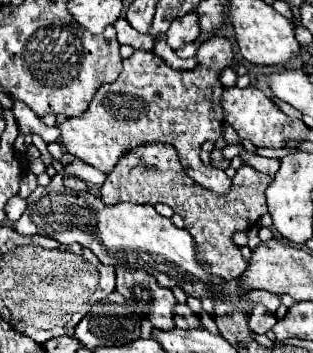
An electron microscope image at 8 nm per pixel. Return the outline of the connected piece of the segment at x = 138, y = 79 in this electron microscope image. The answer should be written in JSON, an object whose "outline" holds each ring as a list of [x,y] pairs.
{"outline":[[[223,36],[207,38],[207,42],[199,46],[197,66],[193,70],[173,70],[155,52],[135,50],[131,58],[123,60],[123,70],[119,78],[111,84],[103,84],[95,92],[95,98],[91,100],[87,112],[83,112],[83,116],[67,118],[61,124],[61,144],[67,148],[69,154],[81,158],[83,162],[91,164],[99,172],[109,174],[111,166],[115,166],[117,160],[123,156],[123,152],[127,152],[129,148],[137,144],[147,144],[147,142],[167,142],[177,148],[183,168],[199,186],[213,190],[217,194],[227,194],[227,190],[231,188],[231,178],[223,170],[207,168],[201,162],[201,144],[207,140],[217,142],[221,138],[221,130],[223,130],[221,96],[225,88],[219,78],[221,78],[221,72],[229,66],[233,66],[233,44],[229,38],[223,38]]]}

